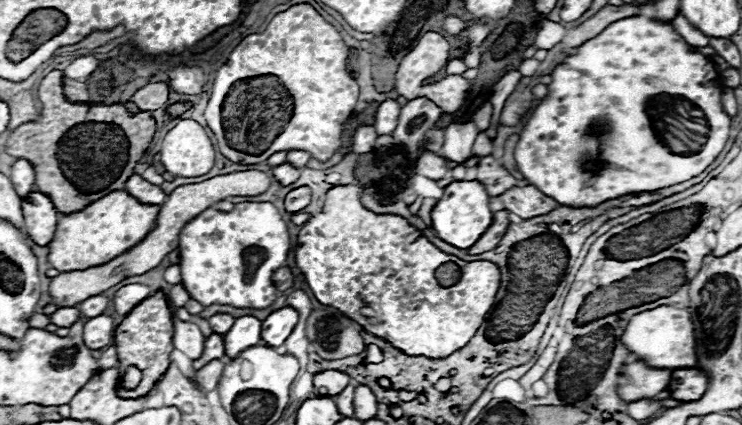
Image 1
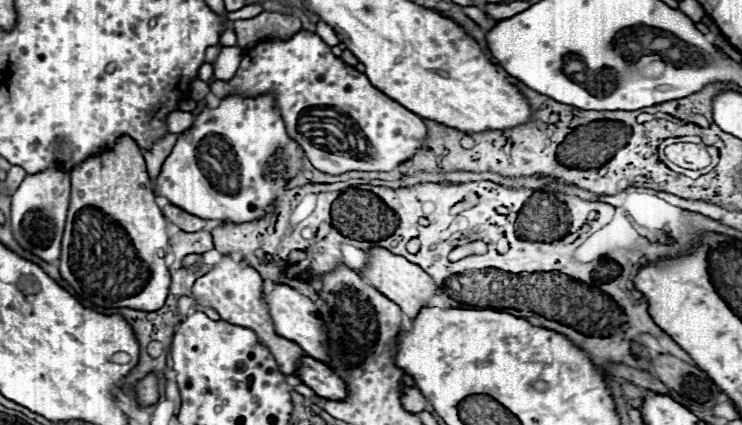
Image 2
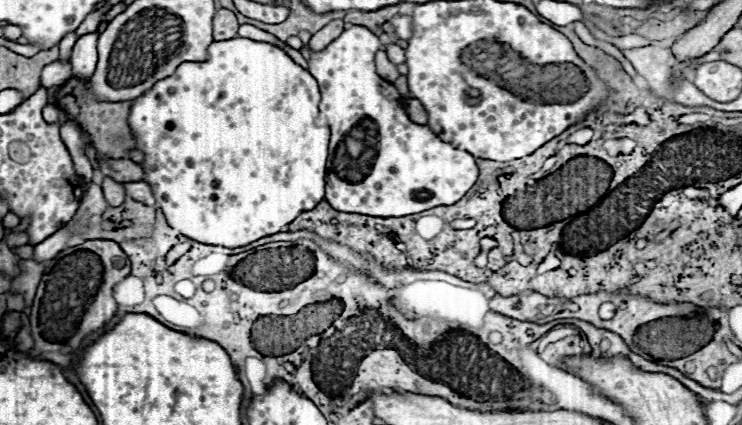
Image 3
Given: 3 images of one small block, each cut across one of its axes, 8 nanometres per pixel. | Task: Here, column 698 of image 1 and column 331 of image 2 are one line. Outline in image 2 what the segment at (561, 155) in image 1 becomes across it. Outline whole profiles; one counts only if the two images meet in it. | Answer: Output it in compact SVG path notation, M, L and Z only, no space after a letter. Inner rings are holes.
M300 30L292 40L262 42L252 50L246 50L234 78L216 80L210 84L210 88L212 94L218 98L226 96L254 98L260 94L272 94L288 136L294 142L298 142L308 160L326 174L342 174L348 170L388 172L402 164L404 160L410 160L418 150L422 150L422 140L428 134L420 116L408 112L404 106L396 104L392 98L372 88L366 74L360 74L356 68L344 64L330 52L330 46L326 46L320 40L320 36L304 30Z

